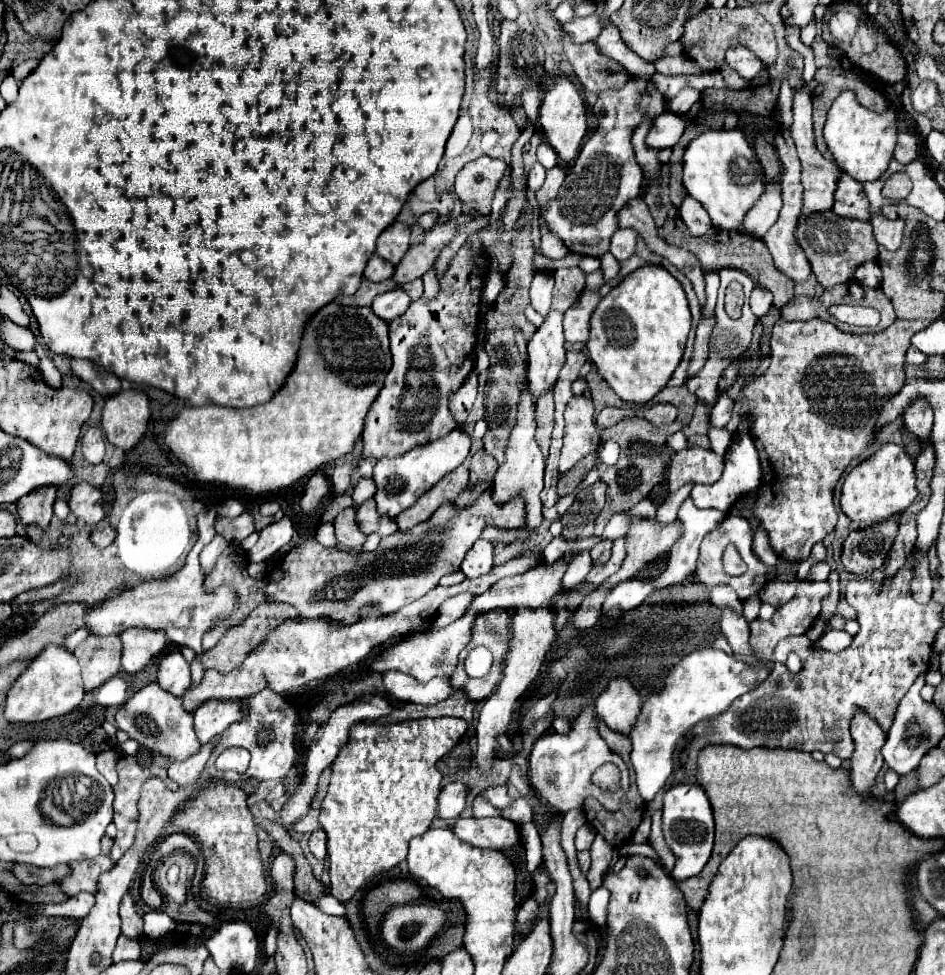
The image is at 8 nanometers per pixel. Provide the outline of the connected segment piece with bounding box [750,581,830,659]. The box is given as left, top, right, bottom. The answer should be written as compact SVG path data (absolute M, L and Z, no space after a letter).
M826 581L806 583L800 586L796 597L790 603L776 609L772 619L768 619L768 621L762 621L762 619L752 621L750 623L750 645L752 645L754 653L756 653L756 657L758 659L770 659L770 655L772 655L774 647L778 645L778 641L782 641L784 637L790 637L790 635L806 633L810 629L810 625L816 621L816 617L820 615L820 603L828 595L828 589L830 589L830 585Z

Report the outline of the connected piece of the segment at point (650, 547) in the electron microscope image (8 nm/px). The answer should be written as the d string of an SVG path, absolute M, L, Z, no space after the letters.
M634 519L632 527L626 535L626 559L618 573L614 573L604 585L616 587L616 583L622 583L626 579L632 579L632 575L644 567L644 563L654 561L658 555L670 551L670 547L680 539L682 525L678 519L670 525L664 525L662 529L656 527L654 519Z

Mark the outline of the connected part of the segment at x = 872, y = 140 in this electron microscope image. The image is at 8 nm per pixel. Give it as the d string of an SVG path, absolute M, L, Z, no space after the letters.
M844 91L838 95L838 99L832 103L828 111L828 121L824 125L824 139L836 163L848 175L852 175L860 183L876 181L886 171L896 147L898 139L896 113L892 109L884 113L874 113L870 109L864 109L850 91Z

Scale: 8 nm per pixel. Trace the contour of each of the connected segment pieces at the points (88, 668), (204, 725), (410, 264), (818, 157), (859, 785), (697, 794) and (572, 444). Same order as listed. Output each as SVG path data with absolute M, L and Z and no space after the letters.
M90 635L74 649L74 655L82 667L82 681L86 691L98 689L102 683L120 673L120 651L122 643L118 635Z
M244 699L240 701L208 701L194 711L194 727L196 735L206 745L214 735L228 729L228 725L244 719L248 715L248 707L244 707Z
M460 215L460 217L450 219L446 223L438 223L432 231L428 231L424 241L410 247L408 253L404 255L402 263L396 265L392 281L396 285L404 285L404 283L410 283L410 281L422 277L430 269L430 265L436 261L442 247L456 235L456 225L466 223L466 221L472 221L472 217Z
M799 85L793 89L792 117L794 117L794 121L790 125L792 139L798 149L798 157L802 161L802 185L804 185L802 217L810 215L810 213L832 209L836 179L840 179L840 175L842 175L842 169L834 161L826 161L822 157L822 153L816 149L816 139L814 139L814 131L812 131L812 101L810 101L810 93L803 86Z
M858 709L854 713L854 719L850 723L850 733L856 743L856 751L850 759L850 779L856 791L864 797L870 795L870 787L874 785L874 777L884 765L884 759L880 755L880 747L884 745L886 733L882 727L864 711Z
M680 783L664 793L664 839L676 855L676 865L670 871L672 881L684 881L698 875L712 855L714 817L708 795L698 783Z
M580 395L568 401L564 427L564 447L560 455L560 473L570 471L584 455L594 453L600 445L598 427L594 421L594 405L592 399Z

